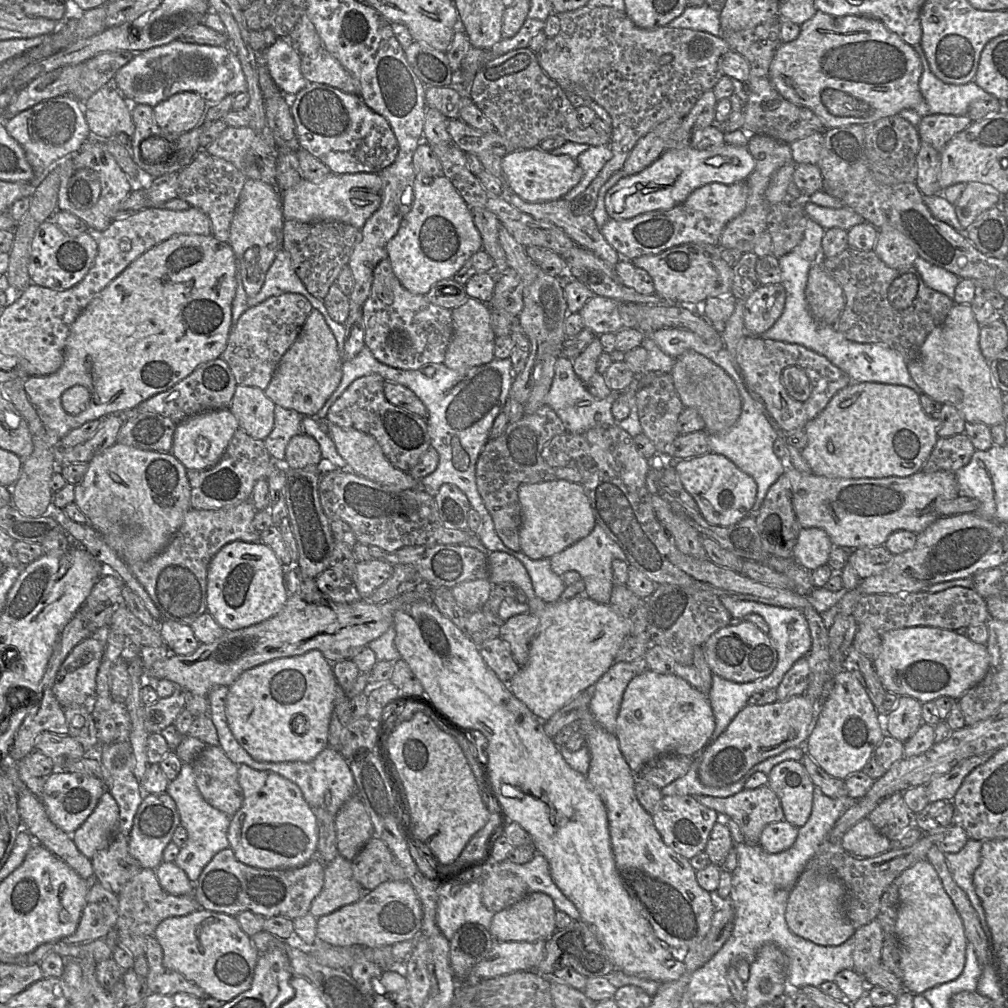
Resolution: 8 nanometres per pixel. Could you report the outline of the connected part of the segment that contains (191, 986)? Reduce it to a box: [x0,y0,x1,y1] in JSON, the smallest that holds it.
[145,936,207,1000]

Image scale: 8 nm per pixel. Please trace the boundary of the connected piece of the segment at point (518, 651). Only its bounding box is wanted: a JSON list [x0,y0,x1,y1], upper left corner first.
[500,613,538,667]

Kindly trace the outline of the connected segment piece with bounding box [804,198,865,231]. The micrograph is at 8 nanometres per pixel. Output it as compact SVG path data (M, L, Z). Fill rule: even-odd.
M804 198L804 209L807 216L821 225L825 230L841 228L848 231L853 226L865 222L861 215L847 206L839 209L822 207Z

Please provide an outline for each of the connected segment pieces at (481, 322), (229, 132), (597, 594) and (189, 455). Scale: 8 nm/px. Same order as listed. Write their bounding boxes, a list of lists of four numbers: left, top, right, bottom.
[[443,298,495,370],[202,126,277,187],[549,524,627,604],[171,408,238,470]]

